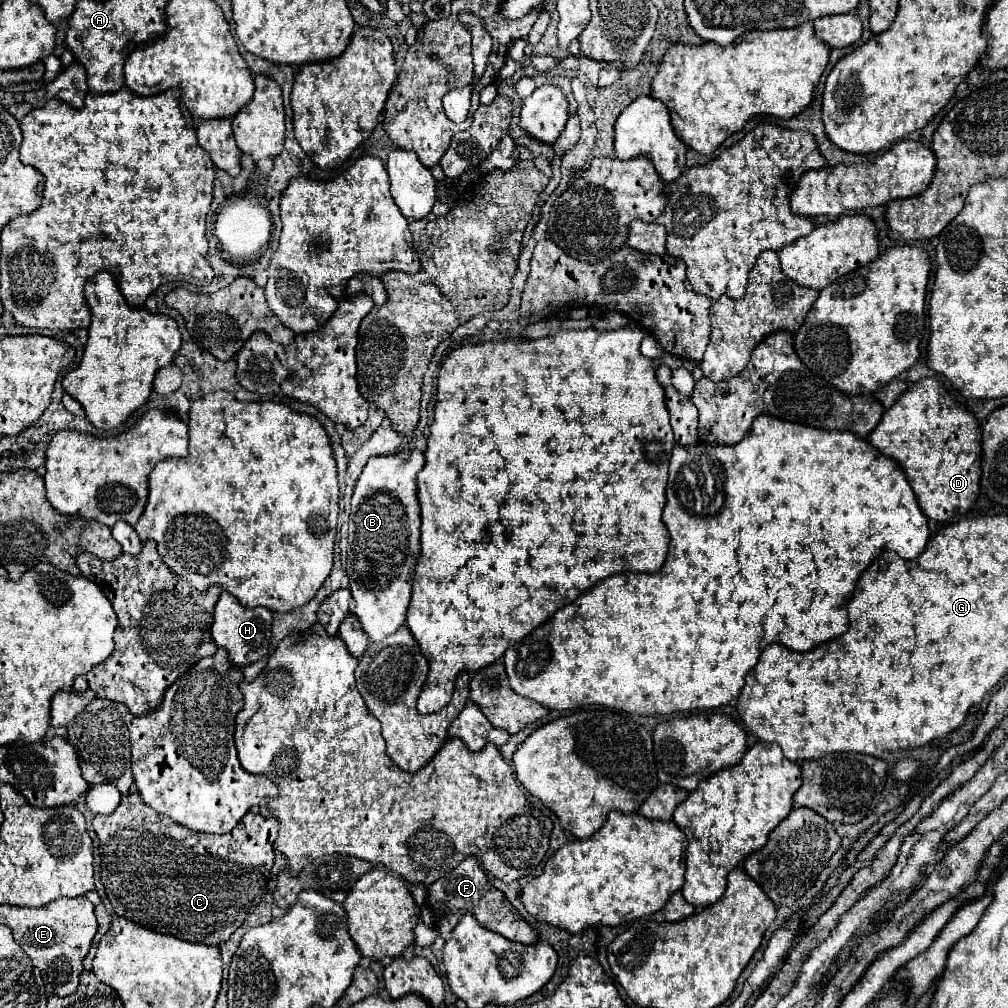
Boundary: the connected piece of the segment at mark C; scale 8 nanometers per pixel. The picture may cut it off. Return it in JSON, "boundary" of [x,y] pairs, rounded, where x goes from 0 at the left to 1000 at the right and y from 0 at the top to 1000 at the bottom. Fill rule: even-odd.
{"boundary":[[[128,786],[128,788],[122,790],[118,802],[112,808],[108,808],[108,810],[94,810],[92,812],[92,823],[94,823],[94,827],[100,833],[100,839],[98,839],[98,847],[100,847],[100,875],[104,879],[104,887],[106,887],[110,899],[114,901],[112,905],[116,909],[124,909],[124,911],[128,911],[128,913],[132,913],[136,917],[142,917],[142,919],[146,919],[150,923],[156,923],[156,925],[162,925],[162,927],[170,927],[170,929],[182,931],[186,935],[199,935],[199,937],[217,938],[217,937],[227,933],[227,929],[243,915],[245,907],[251,905],[261,895],[261,891],[267,885],[269,861],[271,861],[271,853],[273,853],[271,835],[273,835],[275,825],[277,825],[277,817],[275,817],[275,813],[271,810],[263,812],[263,810],[253,808],[251,804],[247,804],[243,808],[243,812],[239,812],[239,815],[229,825],[225,825],[225,827],[199,827],[199,825],[191,825],[186,819],[180,819],[180,817],[172,815],[164,808],[154,806],[150,800],[146,800],[142,796],[138,786]]]}

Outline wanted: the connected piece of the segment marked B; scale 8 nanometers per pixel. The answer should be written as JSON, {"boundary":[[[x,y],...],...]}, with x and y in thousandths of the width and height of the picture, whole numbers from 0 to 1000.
{"boundary":[[[398,446],[386,452],[370,452],[360,464],[358,474],[352,480],[346,510],[346,542],[344,542],[344,569],[348,573],[346,583],[352,595],[350,607],[358,615],[358,621],[370,637],[380,635],[402,619],[404,603],[408,597],[412,562],[416,556],[416,530],[418,530],[418,502],[414,496],[414,470],[422,462],[422,450],[418,446]]]}

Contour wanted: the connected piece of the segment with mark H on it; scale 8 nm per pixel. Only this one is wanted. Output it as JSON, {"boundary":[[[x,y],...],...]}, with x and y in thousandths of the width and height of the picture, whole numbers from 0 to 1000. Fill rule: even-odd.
{"boundary":[[[221,587],[211,605],[209,631],[215,641],[227,645],[229,657],[233,657],[235,661],[241,663],[241,661],[261,653],[269,645],[269,615],[271,615],[271,607],[267,603],[239,601],[239,597],[235,597],[235,593],[231,593],[227,587]]]}

